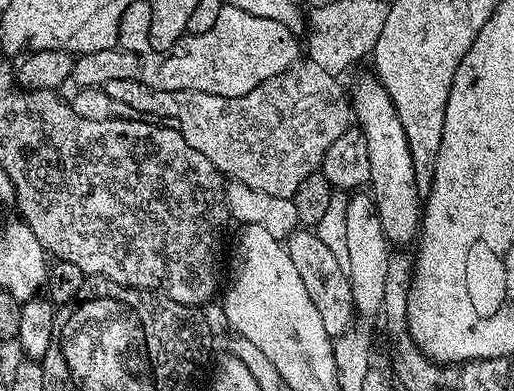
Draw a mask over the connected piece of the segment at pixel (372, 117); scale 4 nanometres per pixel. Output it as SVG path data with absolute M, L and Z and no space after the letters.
M377 77L362 78L352 93L352 114L357 129L368 140L368 168L370 169L369 193L374 199L380 224L384 224L386 239L395 247L405 242L413 243L420 233L424 209L424 195L416 188L416 171L412 169L412 152L408 152L408 136L404 136L404 124L396 116L396 104Z

